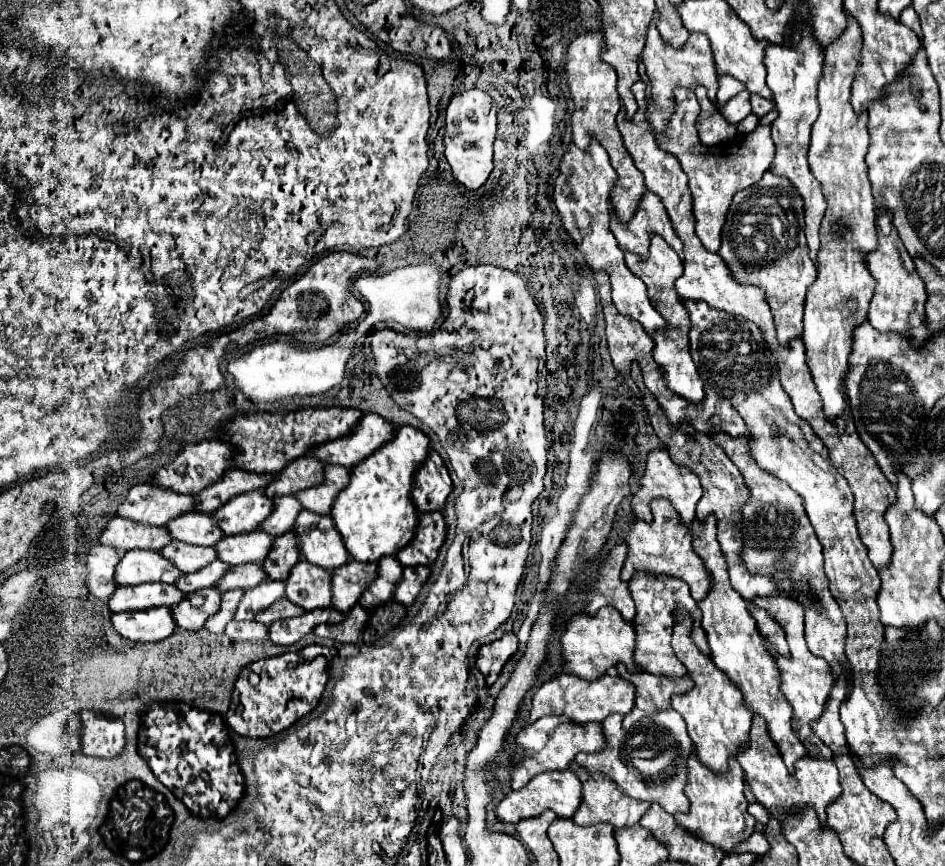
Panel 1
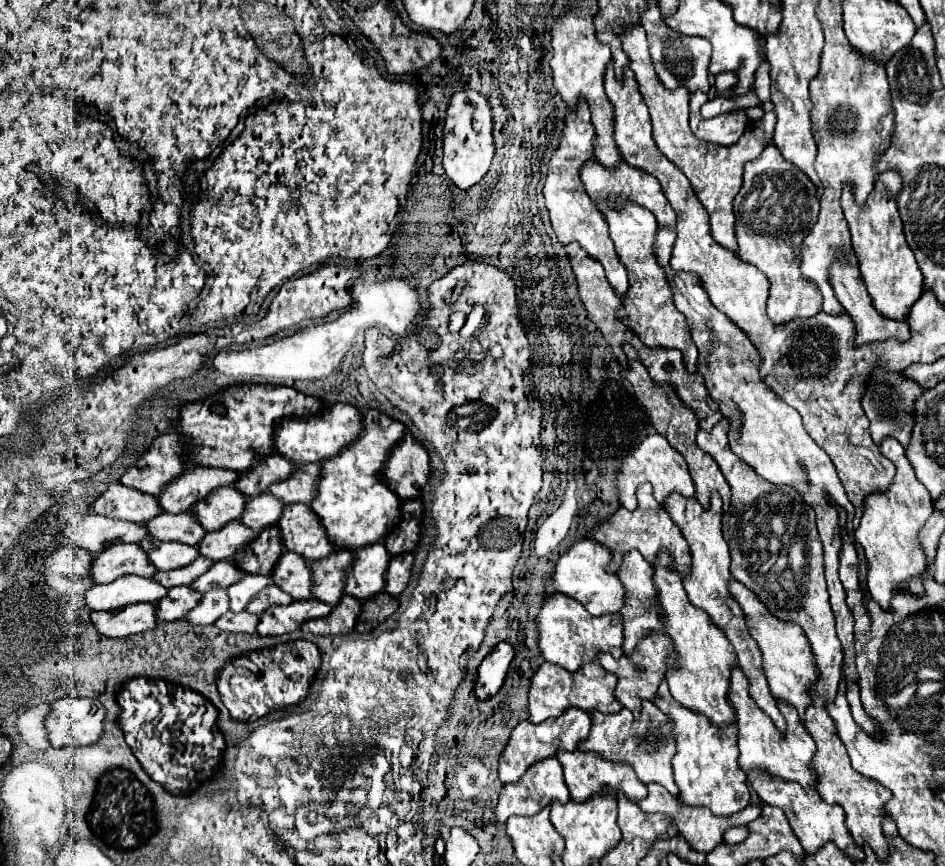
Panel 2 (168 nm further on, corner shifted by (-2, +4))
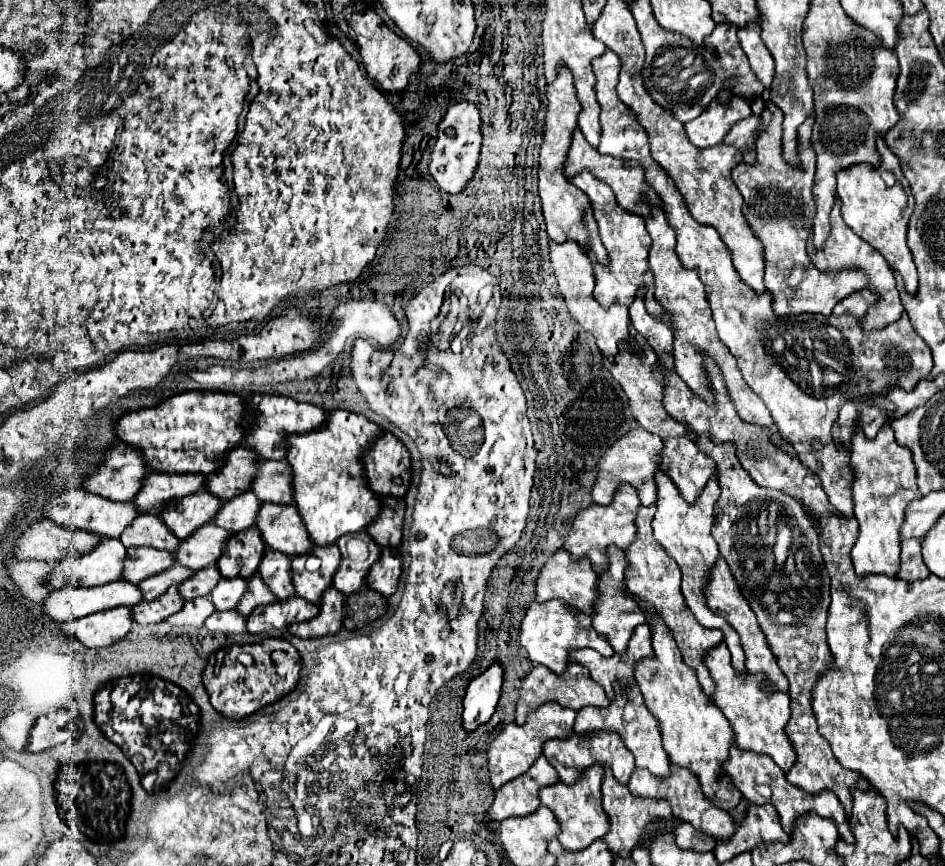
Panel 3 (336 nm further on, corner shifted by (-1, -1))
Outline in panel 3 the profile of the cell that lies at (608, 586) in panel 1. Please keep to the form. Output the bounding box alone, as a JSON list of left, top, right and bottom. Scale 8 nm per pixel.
[536,548,598,614]

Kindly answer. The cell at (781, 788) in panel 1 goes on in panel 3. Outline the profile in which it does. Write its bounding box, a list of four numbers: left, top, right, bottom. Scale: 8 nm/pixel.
[706,642,796,774]

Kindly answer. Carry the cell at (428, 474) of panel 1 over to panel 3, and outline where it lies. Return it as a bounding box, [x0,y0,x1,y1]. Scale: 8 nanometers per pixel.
[364,432,412,498]

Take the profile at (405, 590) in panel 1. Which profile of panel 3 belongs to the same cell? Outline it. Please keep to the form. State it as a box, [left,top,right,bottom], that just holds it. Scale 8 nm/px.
[368,548,402,596]

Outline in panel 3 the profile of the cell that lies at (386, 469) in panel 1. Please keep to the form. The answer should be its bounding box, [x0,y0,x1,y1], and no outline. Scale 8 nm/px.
[288,410,382,546]

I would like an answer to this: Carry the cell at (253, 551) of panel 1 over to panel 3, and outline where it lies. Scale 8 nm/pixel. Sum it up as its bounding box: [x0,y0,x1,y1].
[174,522,232,570]

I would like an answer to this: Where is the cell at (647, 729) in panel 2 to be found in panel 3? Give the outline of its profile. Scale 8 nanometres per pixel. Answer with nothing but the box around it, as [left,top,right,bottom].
[574,690,670,780]

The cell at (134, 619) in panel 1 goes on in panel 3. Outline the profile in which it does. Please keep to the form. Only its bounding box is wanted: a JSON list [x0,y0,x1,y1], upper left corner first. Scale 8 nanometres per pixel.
[62,606,134,648]

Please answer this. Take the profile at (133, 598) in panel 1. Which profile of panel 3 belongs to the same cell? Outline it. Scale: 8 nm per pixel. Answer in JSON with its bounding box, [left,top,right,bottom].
[44,580,144,622]

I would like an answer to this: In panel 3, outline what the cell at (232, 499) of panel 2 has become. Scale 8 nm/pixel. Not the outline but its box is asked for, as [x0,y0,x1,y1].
[162,490,220,540]

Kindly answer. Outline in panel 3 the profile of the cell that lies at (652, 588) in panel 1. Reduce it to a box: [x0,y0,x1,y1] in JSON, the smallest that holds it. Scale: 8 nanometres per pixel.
[594,546,646,654]

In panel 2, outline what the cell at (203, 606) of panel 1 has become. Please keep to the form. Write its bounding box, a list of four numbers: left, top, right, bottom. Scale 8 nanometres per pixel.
[157,587,201,621]

